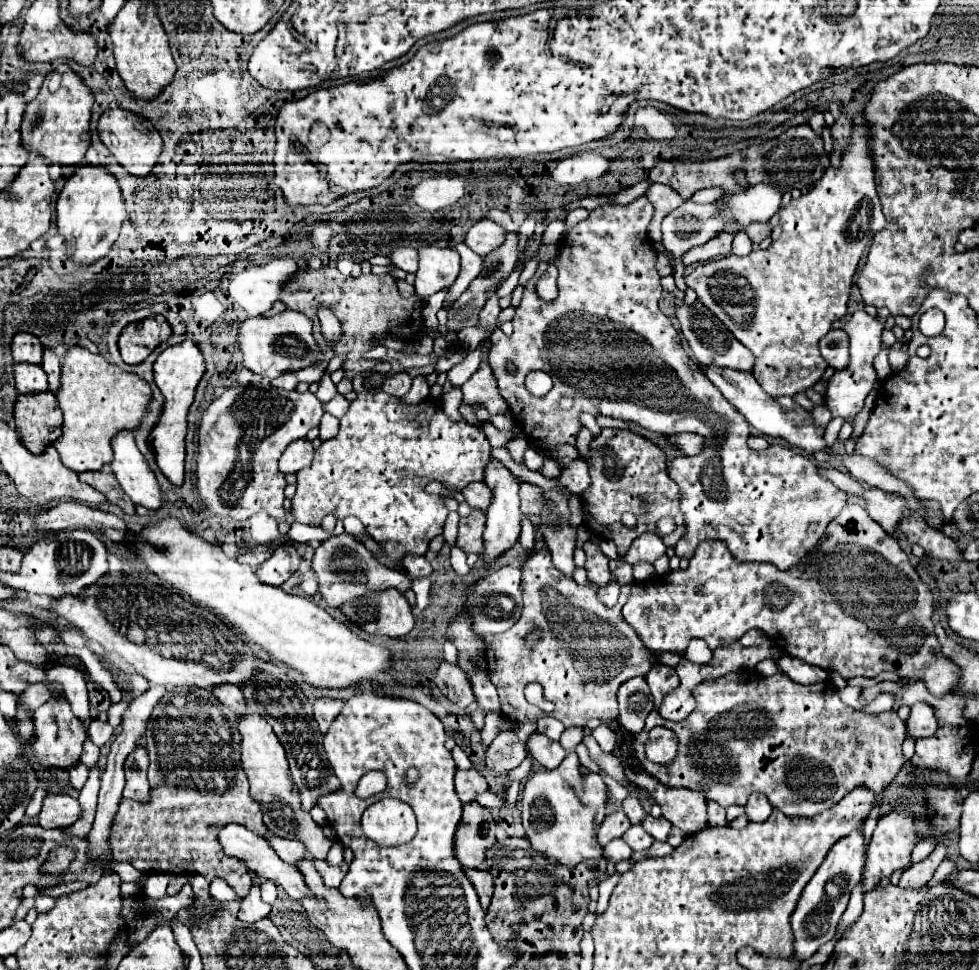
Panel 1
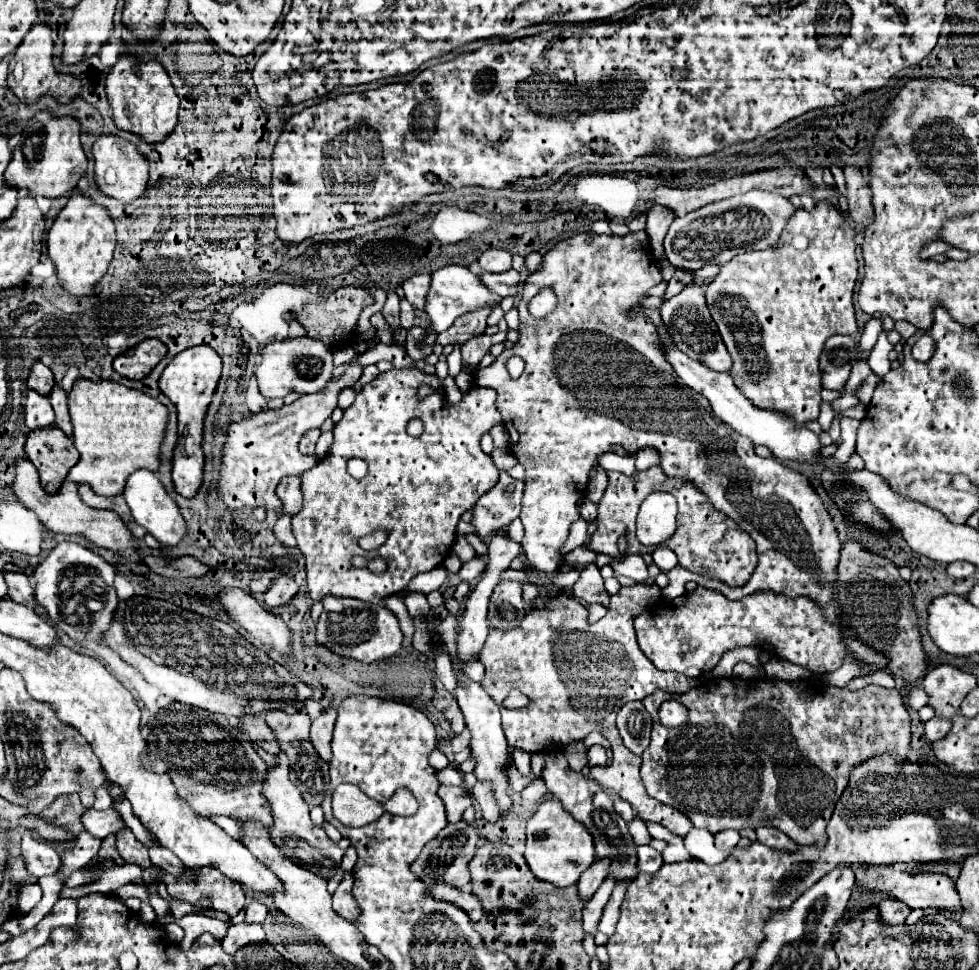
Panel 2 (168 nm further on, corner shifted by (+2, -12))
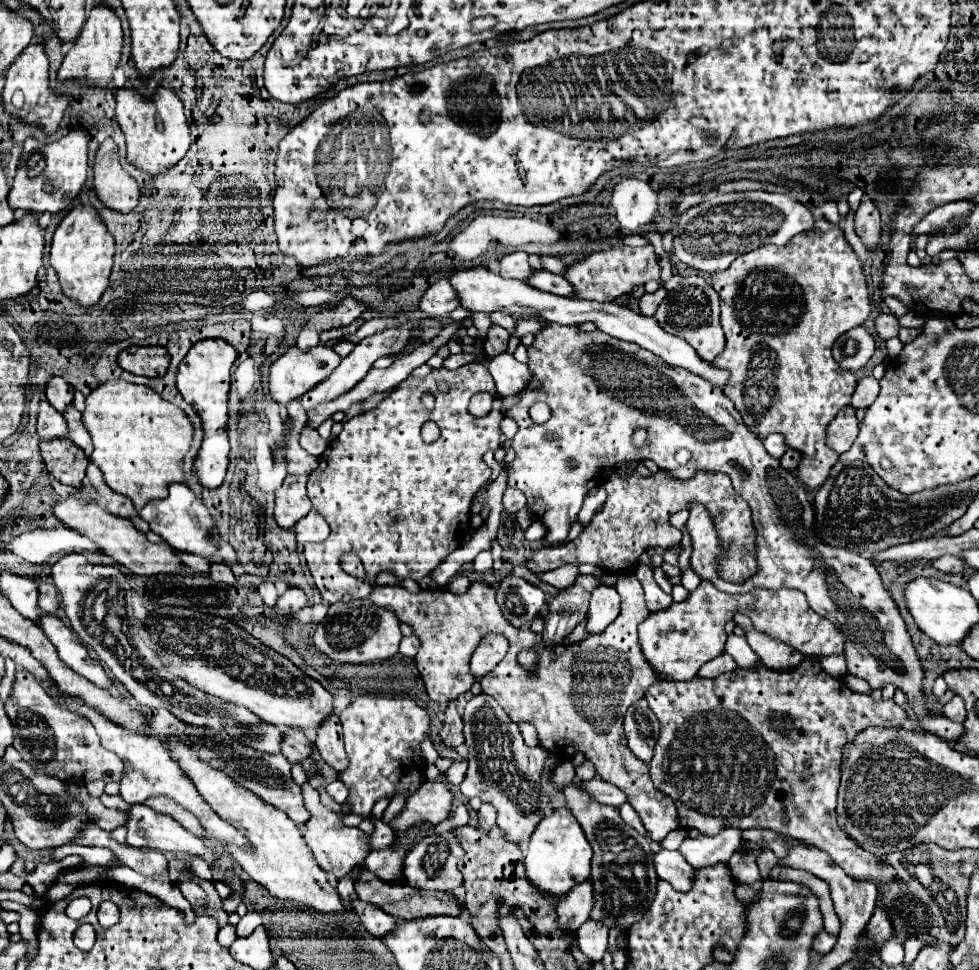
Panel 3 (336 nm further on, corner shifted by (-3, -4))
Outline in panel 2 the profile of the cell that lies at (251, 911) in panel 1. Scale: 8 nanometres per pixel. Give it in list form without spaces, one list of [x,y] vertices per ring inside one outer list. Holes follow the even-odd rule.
[[[241,922],[241,924],[229,924],[227,936],[221,940],[221,946],[227,954],[235,954],[237,948],[251,944],[251,942],[263,942],[265,932],[259,922]]]

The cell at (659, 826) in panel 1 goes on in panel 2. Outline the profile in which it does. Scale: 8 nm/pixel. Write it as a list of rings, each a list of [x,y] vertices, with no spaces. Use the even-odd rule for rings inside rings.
[[[635,818],[635,820],[629,824],[629,832],[631,832],[635,844],[649,844],[649,842],[651,842],[651,836],[649,836],[649,832],[647,832],[645,822],[639,820],[639,818]]]

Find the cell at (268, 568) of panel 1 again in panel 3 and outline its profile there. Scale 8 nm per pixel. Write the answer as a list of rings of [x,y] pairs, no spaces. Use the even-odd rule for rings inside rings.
[[[288,588],[284,596],[278,598],[276,608],[280,608],[286,616],[294,616],[298,610],[302,610],[308,604],[306,594],[300,588]]]

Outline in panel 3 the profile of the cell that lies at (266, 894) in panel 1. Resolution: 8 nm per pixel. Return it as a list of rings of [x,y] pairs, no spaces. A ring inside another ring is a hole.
[[[248,912],[244,918],[240,918],[240,922],[236,924],[236,936],[248,936],[254,932],[256,926],[262,924],[262,916],[256,912]]]

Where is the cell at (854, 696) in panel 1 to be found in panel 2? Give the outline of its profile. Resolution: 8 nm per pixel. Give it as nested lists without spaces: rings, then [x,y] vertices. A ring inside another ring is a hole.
[[[915,686],[913,690],[909,690],[909,694],[907,694],[907,700],[909,700],[909,706],[913,708],[913,710],[921,710],[925,704],[927,704],[927,694],[925,694],[925,690],[923,688],[919,688],[919,686]]]

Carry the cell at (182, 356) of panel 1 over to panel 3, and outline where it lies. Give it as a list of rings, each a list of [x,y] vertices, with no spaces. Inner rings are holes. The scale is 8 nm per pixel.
[[[202,340],[196,342],[188,356],[178,366],[178,378],[176,386],[186,402],[192,404],[192,408],[198,412],[198,416],[204,422],[204,442],[200,448],[200,454],[194,462],[194,472],[200,478],[200,482],[206,488],[218,488],[224,482],[226,470],[228,470],[228,390],[230,390],[230,368],[234,360],[238,358],[238,350],[230,346],[224,340]]]

